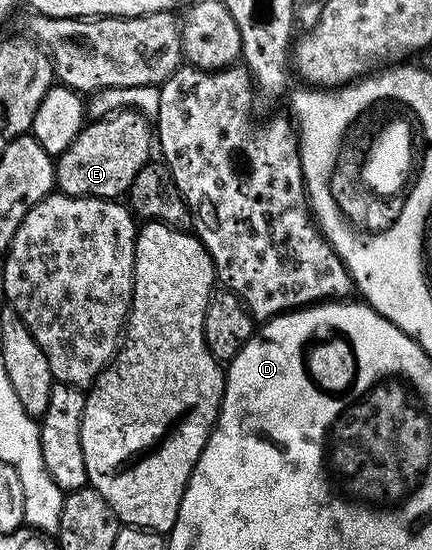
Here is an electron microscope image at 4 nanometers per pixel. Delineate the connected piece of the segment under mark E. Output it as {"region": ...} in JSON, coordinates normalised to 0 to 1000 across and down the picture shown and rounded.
{"region":[[[275,198],[264,205],[222,215],[220,224],[204,222],[190,236],[178,242],[174,255],[125,291],[127,298],[127,338],[148,355],[169,358],[215,358],[218,362],[273,364],[292,356],[308,336],[308,322],[326,315],[331,302],[352,287],[354,275],[354,231],[340,225],[343,211],[315,205],[303,198]]]}

